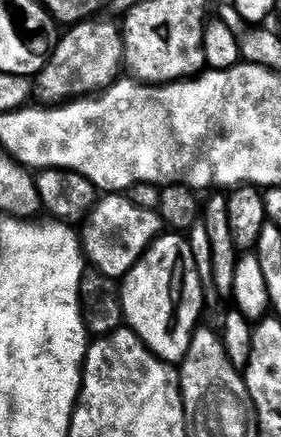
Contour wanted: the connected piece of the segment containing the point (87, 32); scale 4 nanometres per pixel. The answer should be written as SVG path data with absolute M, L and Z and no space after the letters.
M88 20L76 22L67 35L60 37L47 65L39 71L33 82L33 90L39 94L40 103L66 104L98 95L120 77L119 69L125 66L125 47L118 25L111 22Z

